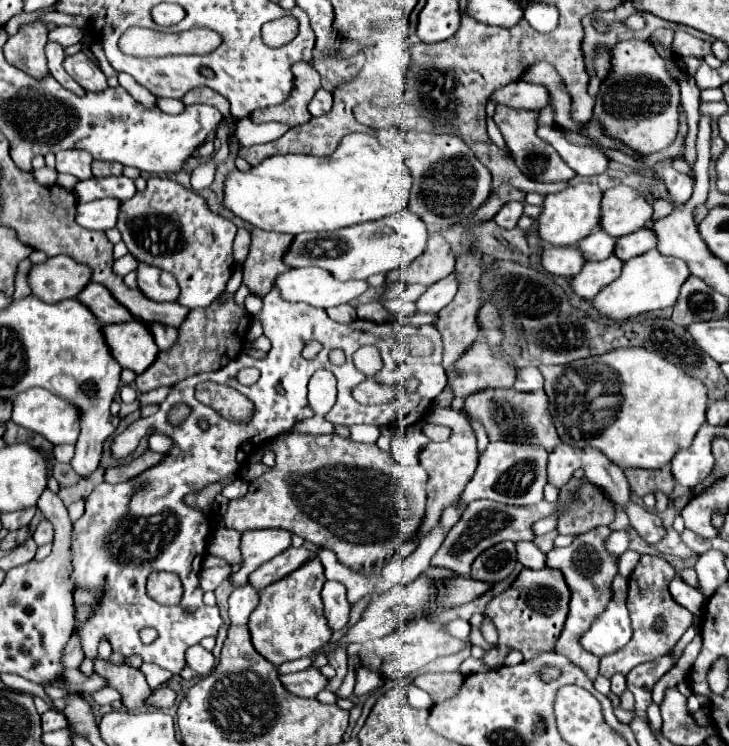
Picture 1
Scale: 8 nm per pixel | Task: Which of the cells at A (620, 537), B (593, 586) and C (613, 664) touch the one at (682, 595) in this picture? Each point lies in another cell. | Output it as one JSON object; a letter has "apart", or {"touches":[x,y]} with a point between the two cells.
{"A":"apart","B":"apart","C":{"touches":[677,602]}}

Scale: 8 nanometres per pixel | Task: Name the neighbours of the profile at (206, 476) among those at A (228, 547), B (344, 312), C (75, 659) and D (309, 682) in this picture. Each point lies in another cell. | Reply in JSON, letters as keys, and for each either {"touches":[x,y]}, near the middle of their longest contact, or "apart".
{"A":{"touches":[206,541]},"B":{"touches":[336,320]},"C":{"touches":[80,645]},"D":"apart"}

